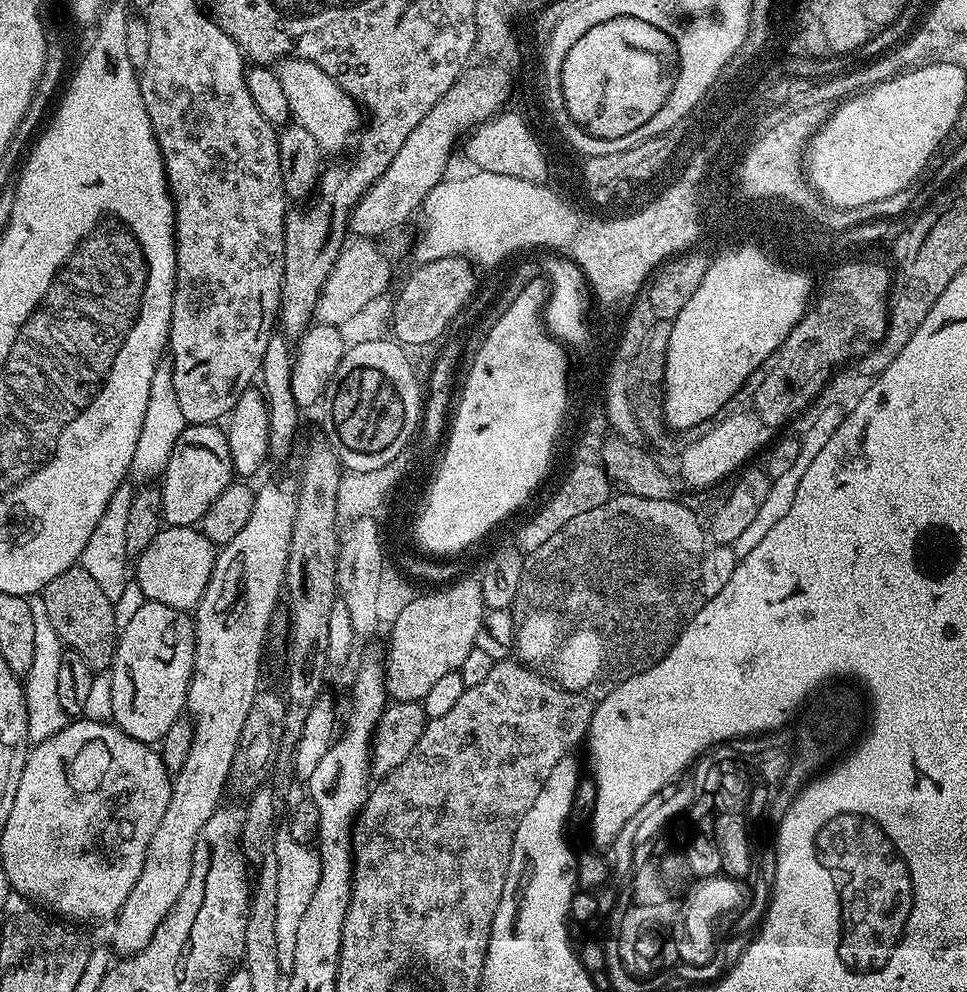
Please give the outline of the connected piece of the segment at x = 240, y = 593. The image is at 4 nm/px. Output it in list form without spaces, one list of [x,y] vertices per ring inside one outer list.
[[[295,479],[276,480],[273,484],[264,484],[258,488],[250,519],[247,520],[246,526],[242,526],[239,534],[234,534],[234,538],[230,538],[230,542],[219,549],[216,565],[212,567],[210,574],[210,582],[194,609],[196,649],[186,705],[187,715],[194,718],[192,745],[186,762],[180,767],[180,771],[175,773],[170,806],[166,814],[162,814],[158,830],[154,830],[154,838],[146,850],[142,874],[138,874],[134,890],[130,890],[122,910],[115,916],[111,925],[111,947],[117,953],[120,951],[121,957],[133,956],[134,953],[143,950],[154,936],[154,930],[158,930],[168,911],[178,902],[182,890],[186,890],[186,881],[190,878],[194,842],[198,842],[198,834],[202,826],[206,826],[212,813],[221,807],[220,795],[225,795],[226,792],[231,762],[234,760],[235,748],[239,744],[239,734],[258,691],[256,683],[260,680],[260,659],[264,656],[264,639],[268,636],[268,626],[272,622],[276,602],[282,598],[286,562],[290,554],[290,538],[294,530],[297,491],[298,484]]]

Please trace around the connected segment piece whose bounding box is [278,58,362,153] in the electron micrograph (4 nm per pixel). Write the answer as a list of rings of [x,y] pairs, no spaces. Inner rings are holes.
[[[288,58],[280,66],[278,75],[286,100],[290,102],[292,120],[306,126],[306,131],[325,153],[338,151],[344,139],[354,135],[360,124],[360,105],[342,90],[342,86],[338,86],[338,82],[334,82],[334,78],[330,78],[330,74],[326,74],[326,70],[314,66],[309,60]]]

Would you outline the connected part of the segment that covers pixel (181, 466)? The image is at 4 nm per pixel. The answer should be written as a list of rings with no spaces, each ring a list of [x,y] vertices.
[[[219,423],[187,425],[174,442],[173,452],[158,484],[163,523],[173,528],[199,525],[206,510],[210,510],[210,502],[214,502],[214,498],[233,483],[227,431]]]

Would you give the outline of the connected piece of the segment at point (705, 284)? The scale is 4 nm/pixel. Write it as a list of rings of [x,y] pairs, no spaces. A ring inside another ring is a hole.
[[[745,246],[741,252],[736,252],[736,256],[727,256],[725,252],[721,251],[713,259],[712,264],[706,270],[706,278],[702,278],[698,290],[694,290],[694,294],[690,297],[690,302],[683,307],[682,312],[678,315],[676,332],[672,332],[672,336],[670,337],[668,378],[664,381],[662,415],[663,423],[669,429],[673,429],[675,424],[696,424],[696,420],[703,420],[708,424],[713,418],[719,416],[720,412],[734,398],[736,384],[740,384],[740,380],[750,378],[750,374],[754,374],[754,370],[758,370],[775,351],[783,348],[788,336],[800,321],[800,312],[804,308],[804,296],[808,296],[808,282],[809,279],[804,270],[795,272],[794,269],[787,268],[784,264],[775,264],[762,249],[752,248],[752,246]]]

